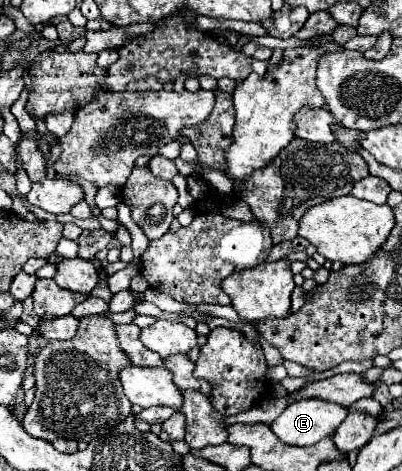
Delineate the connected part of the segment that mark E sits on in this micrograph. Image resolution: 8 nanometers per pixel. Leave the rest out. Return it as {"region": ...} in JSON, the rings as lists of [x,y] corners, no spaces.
{"region":[[[302,398],[292,402],[272,424],[272,432],[286,444],[310,446],[332,436],[348,416],[348,408],[320,398]]]}

